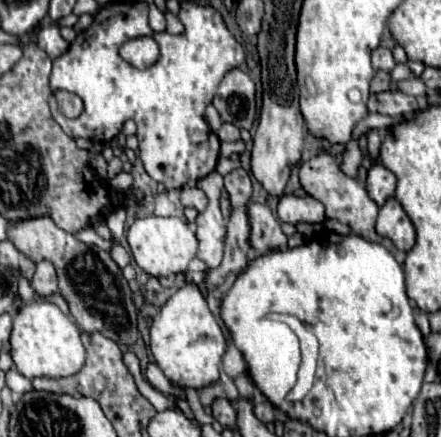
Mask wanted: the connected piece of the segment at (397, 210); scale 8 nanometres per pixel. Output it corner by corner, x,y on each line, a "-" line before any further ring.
390,197
378,213
376,231
382,237
388,237
400,251
410,251
416,243
416,231
410,217
404,213
402,205

